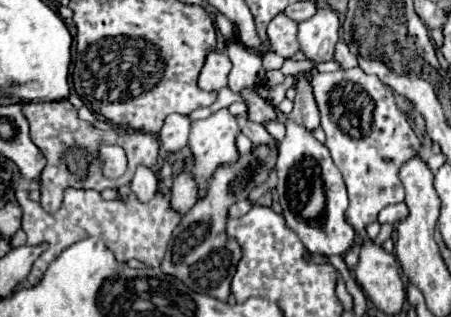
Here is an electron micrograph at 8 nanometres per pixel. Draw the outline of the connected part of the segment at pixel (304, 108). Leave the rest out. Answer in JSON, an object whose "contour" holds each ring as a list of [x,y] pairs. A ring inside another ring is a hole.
{"contour":[[[300,75],[296,81],[296,99],[294,99],[294,109],[288,115],[288,119],[294,119],[298,125],[306,127],[308,131],[314,131],[320,125],[320,115],[318,107],[312,97],[312,87],[306,75]]]}

